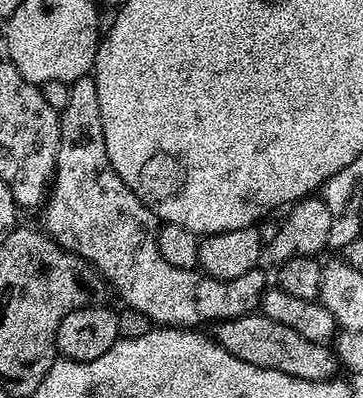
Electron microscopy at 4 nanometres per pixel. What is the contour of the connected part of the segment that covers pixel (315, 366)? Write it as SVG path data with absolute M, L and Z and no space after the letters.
M260 313L222 319L221 322L212 324L211 335L229 353L235 353L235 357L251 365L259 365L263 369L275 369L291 377L303 377L305 381L331 379L339 371L339 359L333 356L332 346L307 341L307 337L295 333L295 329L290 329L280 321L271 321L271 317Z

